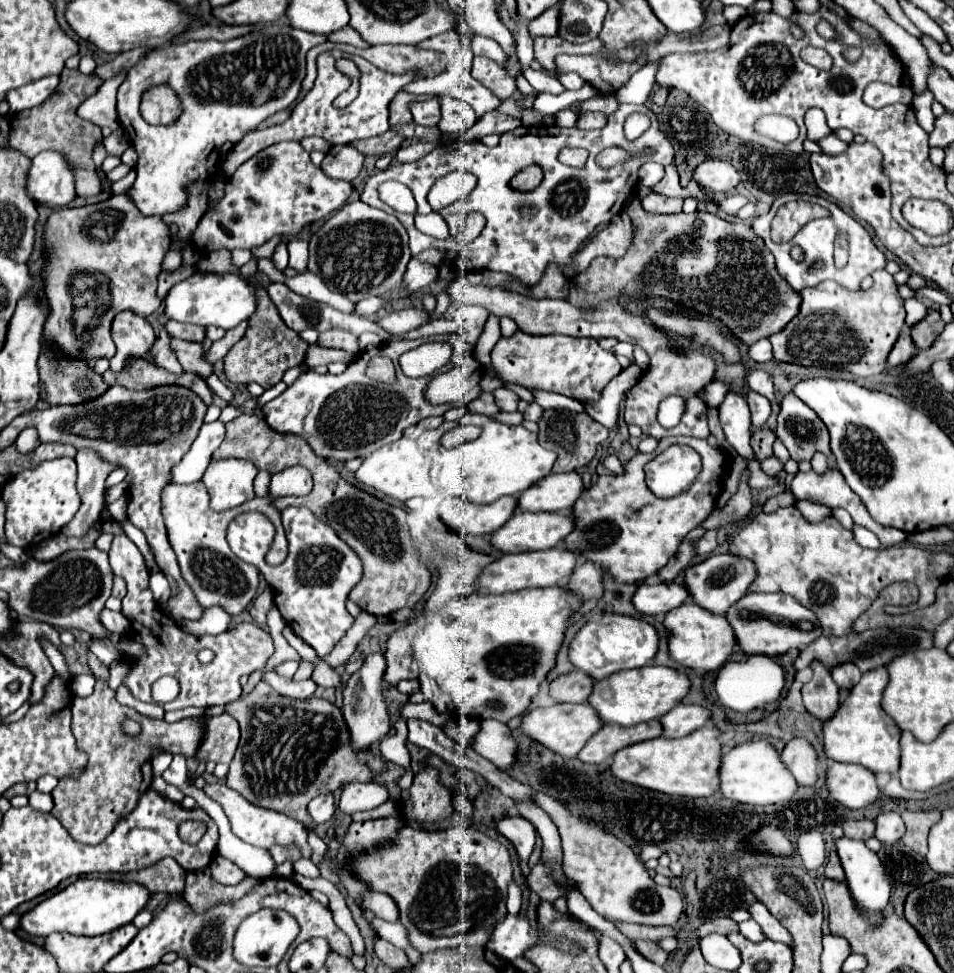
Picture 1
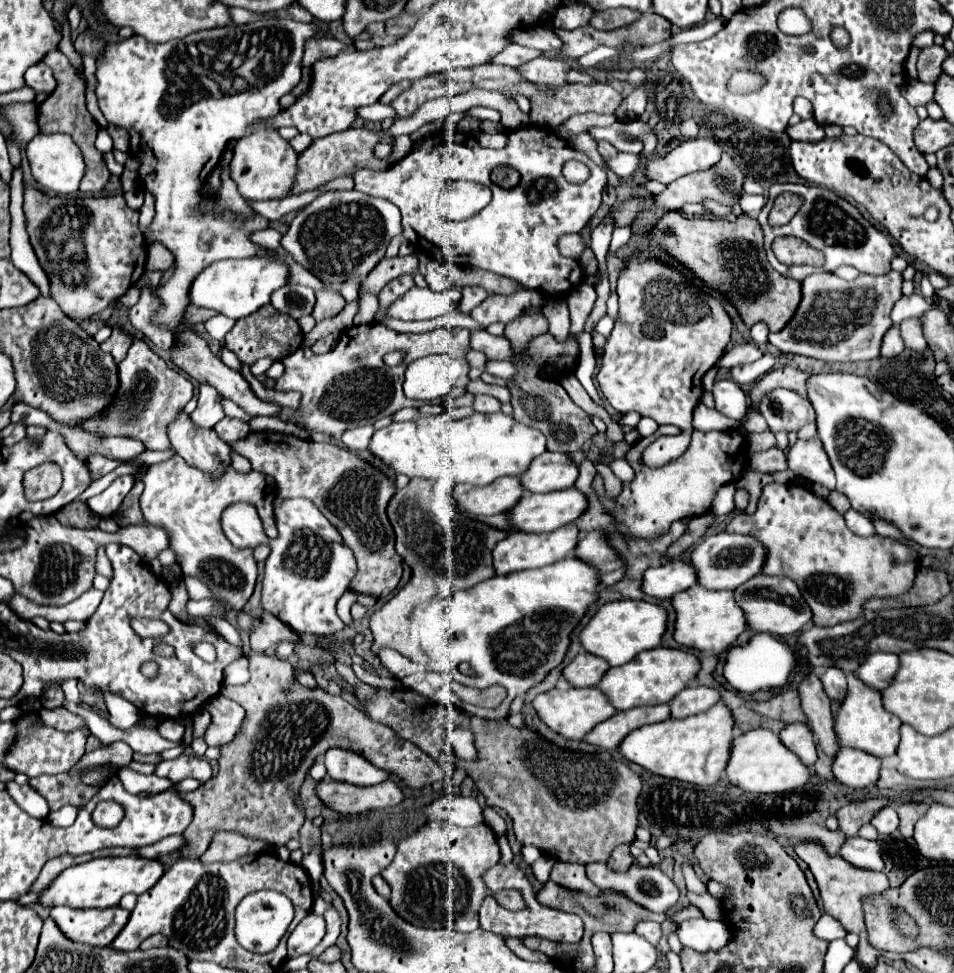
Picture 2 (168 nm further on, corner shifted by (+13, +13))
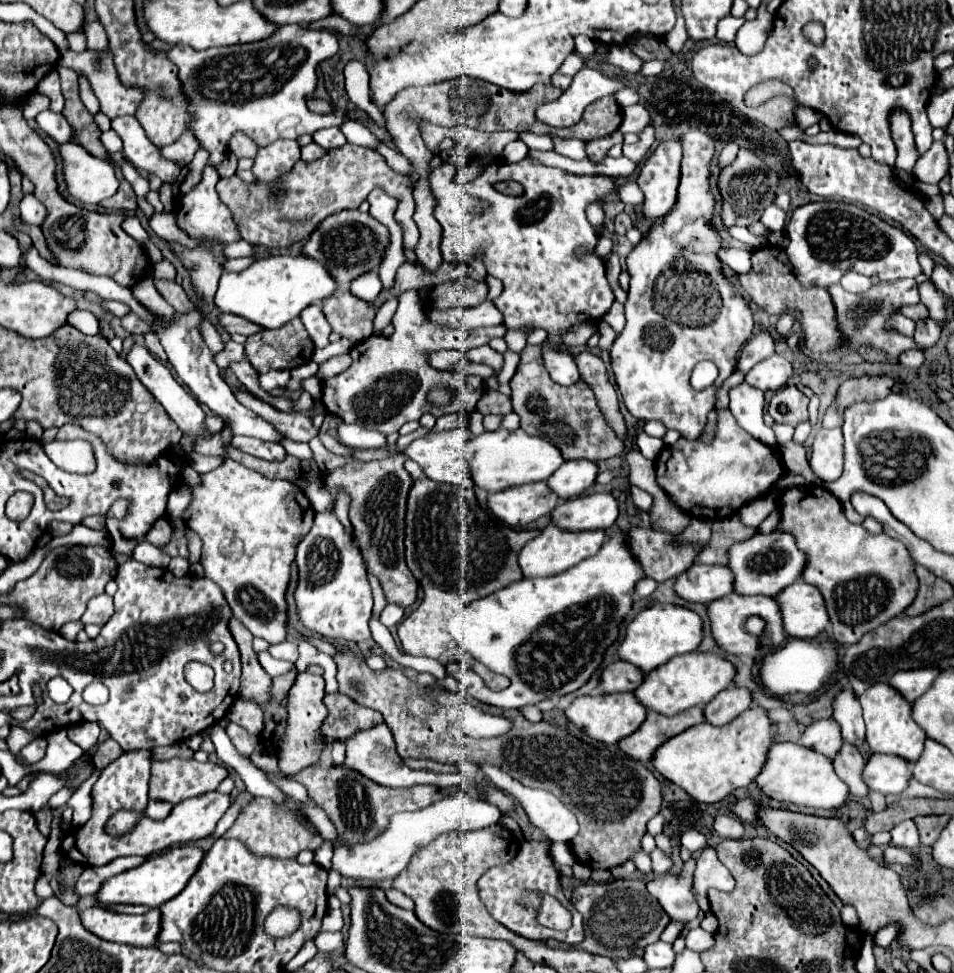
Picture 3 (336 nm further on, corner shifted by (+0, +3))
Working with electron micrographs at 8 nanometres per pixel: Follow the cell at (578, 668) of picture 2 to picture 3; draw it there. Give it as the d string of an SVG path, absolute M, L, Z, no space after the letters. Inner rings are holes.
M617 660L613 664L609 664L603 674L601 674L601 686L605 688L605 692L631 692L637 686L641 686L645 678L645 672L639 670L637 666L633 666L631 662L623 662Z

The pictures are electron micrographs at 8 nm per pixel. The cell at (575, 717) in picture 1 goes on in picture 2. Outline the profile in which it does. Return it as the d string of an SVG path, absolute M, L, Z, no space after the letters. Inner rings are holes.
M554 688L538 694L532 700L532 706L548 728L552 728L554 732L558 732L568 740L582 740L582 736L590 732L598 722L616 714L616 710L608 704L608 700L604 700L604 694L598 688L570 688L570 690Z

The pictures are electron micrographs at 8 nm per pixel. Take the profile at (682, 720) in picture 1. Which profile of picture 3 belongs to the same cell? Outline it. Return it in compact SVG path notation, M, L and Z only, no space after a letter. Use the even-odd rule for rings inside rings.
M731 686L729 690L723 690L705 706L705 720L713 726L723 726L735 720L739 714L743 714L747 708L751 708L753 692L749 688L737 688Z

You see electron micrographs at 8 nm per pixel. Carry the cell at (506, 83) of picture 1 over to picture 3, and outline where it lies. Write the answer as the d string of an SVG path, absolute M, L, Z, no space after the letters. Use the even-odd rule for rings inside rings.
M587 66L573 78L573 84L555 103L537 109L536 118L551 128L569 128L581 120L587 104L595 102L597 98L615 94L623 88L627 88L625 82L609 78L603 72Z

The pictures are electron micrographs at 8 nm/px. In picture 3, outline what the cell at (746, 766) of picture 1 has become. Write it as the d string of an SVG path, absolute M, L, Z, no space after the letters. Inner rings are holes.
M779 742L771 746L769 762L765 762L765 770L761 770L755 782L775 800L809 808L839 808L849 796L847 784L839 780L833 770L833 762L827 756L793 742Z

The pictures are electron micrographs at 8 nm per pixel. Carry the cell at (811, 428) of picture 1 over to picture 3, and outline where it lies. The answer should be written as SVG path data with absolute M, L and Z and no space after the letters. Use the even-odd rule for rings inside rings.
M787 384L773 394L767 412L777 424L797 426L799 422L805 422L809 418L807 404L809 398L803 392L799 392L793 384Z

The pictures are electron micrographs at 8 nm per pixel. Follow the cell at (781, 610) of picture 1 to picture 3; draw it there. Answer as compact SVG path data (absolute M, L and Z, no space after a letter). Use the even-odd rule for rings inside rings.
M795 582L775 598L777 602L781 602L787 636L817 638L817 634L827 628L829 614L817 586L807 582Z

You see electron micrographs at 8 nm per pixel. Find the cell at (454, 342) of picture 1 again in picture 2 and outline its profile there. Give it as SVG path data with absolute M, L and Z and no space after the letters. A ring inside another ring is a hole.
M382 324L352 326L342 332L336 348L322 356L312 356L306 360L300 348L286 356L282 360L284 374L276 380L274 390L294 390L302 394L300 406L292 414L294 426L306 426L306 430L324 434L328 438L340 436L342 432L358 426L372 426L376 420L392 416L404 408L402 382L406 364L410 364L414 358L450 352L452 340L470 340L470 332L464 328L436 328L422 334L398 334ZM418 344L426 346L426 354L418 354ZM400 348L406 352L404 362L396 368L388 368L382 356Z

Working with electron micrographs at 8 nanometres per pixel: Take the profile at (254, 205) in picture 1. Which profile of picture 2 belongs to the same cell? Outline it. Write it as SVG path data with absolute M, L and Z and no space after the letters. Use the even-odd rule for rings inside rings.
M258 130L250 136L240 138L234 144L230 176L236 182L238 192L246 202L280 200L280 198L292 196L292 188L296 184L296 172L298 172L296 160L298 160L298 154L276 130Z

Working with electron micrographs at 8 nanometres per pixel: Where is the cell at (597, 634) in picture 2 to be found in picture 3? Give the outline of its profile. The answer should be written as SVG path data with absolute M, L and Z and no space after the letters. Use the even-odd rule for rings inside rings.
M655 604L637 614L637 618L627 626L627 636L619 646L621 660L633 662L645 672L669 662L677 654L693 652L703 640L703 620L697 612L677 606L677 604Z

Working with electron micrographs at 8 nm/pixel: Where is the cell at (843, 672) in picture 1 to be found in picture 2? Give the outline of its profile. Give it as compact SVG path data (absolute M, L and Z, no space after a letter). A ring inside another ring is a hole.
M828 668L822 676L820 676L824 688L826 688L826 694L832 698L832 700L842 700L844 698L844 692L846 692L846 676L840 668Z

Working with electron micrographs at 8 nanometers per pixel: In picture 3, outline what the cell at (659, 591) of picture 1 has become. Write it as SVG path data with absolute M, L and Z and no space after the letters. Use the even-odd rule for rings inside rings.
M693 564L675 582L675 592L687 602L711 604L725 594L731 594L735 586L733 572L727 566Z

